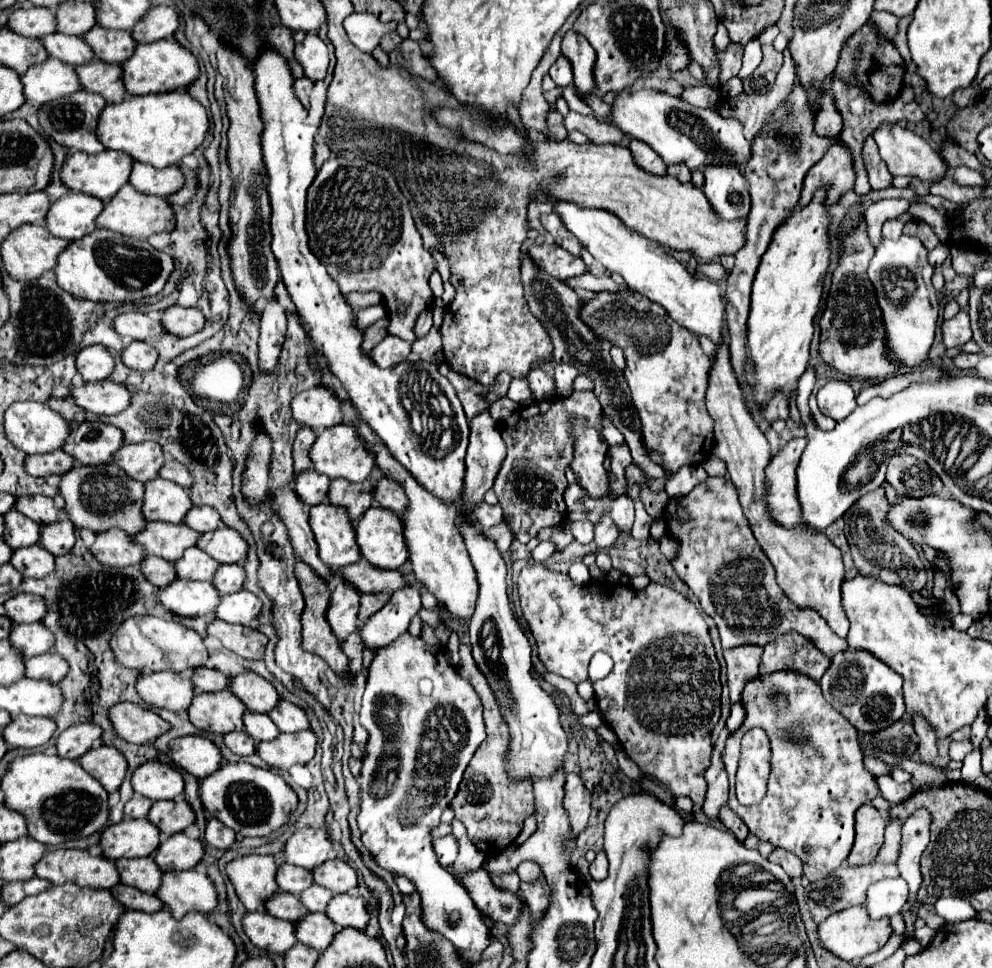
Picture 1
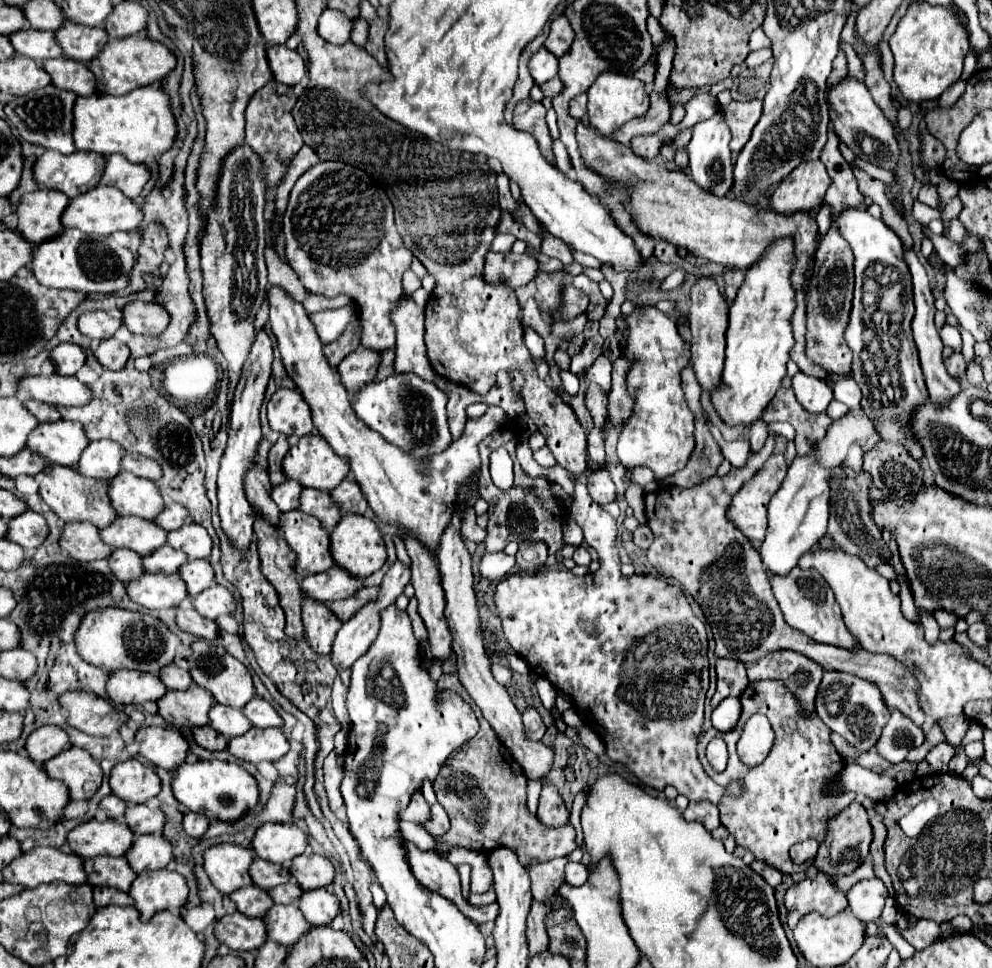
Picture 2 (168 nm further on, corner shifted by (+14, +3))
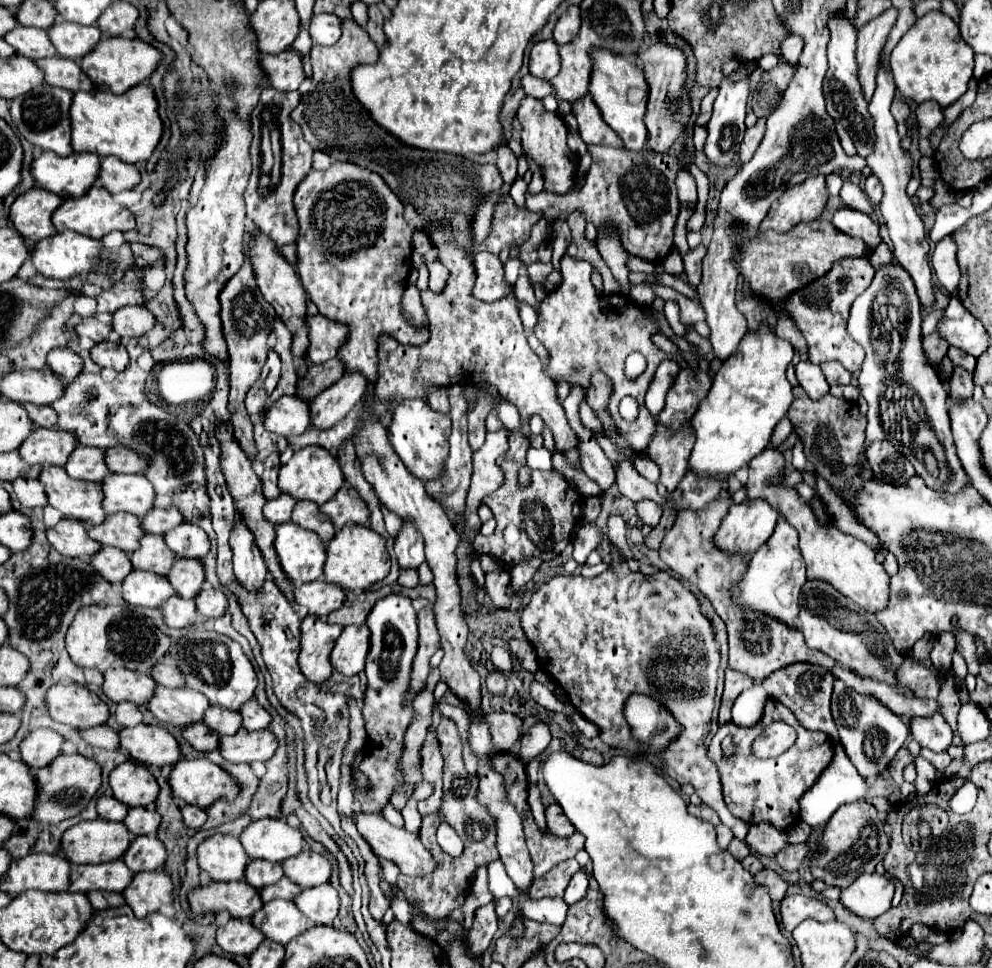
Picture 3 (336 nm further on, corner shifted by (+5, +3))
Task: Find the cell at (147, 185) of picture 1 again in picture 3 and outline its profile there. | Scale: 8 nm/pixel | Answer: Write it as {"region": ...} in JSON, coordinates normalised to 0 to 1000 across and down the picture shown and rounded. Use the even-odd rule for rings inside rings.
{"region":[[[104,162],[102,175],[100,175],[100,191],[106,193],[112,201],[134,195],[142,187],[142,181],[136,170],[120,168],[116,162]]]}

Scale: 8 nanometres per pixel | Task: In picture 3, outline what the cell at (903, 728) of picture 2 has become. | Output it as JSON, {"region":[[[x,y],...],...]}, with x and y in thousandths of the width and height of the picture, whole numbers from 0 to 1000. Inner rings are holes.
{"region":[[[949,737],[941,741],[922,741],[918,743],[918,761],[928,768],[928,772],[934,772],[943,778],[955,776],[955,772],[961,765],[961,753],[953,745]]]}

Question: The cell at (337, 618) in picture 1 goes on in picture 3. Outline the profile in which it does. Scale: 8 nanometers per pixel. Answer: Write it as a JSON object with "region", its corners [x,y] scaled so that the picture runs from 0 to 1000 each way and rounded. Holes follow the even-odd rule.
{"region":[[[314,635],[305,639],[301,689],[307,701],[314,704],[316,708],[324,708],[334,699],[336,689],[332,677],[342,656],[344,646],[332,646],[324,639],[314,639]]]}

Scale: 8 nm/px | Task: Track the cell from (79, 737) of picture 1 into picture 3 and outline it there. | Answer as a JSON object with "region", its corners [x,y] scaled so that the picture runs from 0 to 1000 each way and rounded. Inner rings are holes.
{"region":[[[35,753],[19,770],[21,786],[29,794],[45,792],[61,778],[61,770],[64,770],[64,761],[55,759],[55,755]]]}

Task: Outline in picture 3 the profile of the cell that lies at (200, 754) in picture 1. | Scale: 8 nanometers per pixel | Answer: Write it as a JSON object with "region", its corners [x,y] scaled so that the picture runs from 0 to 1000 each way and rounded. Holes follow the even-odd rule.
{"region":[[[140,747],[126,751],[120,757],[120,772],[128,776],[130,784],[142,790],[176,790],[182,784],[182,776],[174,759],[160,749]]]}

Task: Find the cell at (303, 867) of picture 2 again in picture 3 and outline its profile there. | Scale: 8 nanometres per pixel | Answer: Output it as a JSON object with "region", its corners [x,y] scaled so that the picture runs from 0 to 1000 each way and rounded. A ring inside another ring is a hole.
{"region":[[[307,877],[301,883],[287,887],[285,900],[303,918],[309,918],[309,916],[320,916],[320,914],[332,912],[334,894],[326,883]]]}

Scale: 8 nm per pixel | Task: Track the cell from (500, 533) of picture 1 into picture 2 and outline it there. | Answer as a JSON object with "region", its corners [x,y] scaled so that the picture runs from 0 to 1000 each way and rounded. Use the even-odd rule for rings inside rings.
{"region":[[[474,524],[474,528],[470,528],[470,536],[466,536],[466,553],[478,561],[486,561],[490,557],[490,546],[482,544],[480,530],[476,524]]]}

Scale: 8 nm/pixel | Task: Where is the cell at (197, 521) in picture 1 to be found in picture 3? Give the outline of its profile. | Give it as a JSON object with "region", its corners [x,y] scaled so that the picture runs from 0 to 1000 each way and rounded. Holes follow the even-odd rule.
{"region":[[[154,524],[144,536],[142,536],[142,544],[148,551],[158,551],[164,553],[168,551],[172,544],[178,544],[184,540],[184,534],[180,532],[180,528],[176,524],[166,524],[166,526],[158,526]]]}

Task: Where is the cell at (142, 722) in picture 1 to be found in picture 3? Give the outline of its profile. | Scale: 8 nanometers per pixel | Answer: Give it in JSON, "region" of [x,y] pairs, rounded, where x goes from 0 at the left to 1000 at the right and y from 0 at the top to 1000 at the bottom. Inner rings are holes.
{"region":[[[55,706],[45,720],[47,735],[53,745],[86,753],[104,749],[110,743],[108,728],[80,706]]]}

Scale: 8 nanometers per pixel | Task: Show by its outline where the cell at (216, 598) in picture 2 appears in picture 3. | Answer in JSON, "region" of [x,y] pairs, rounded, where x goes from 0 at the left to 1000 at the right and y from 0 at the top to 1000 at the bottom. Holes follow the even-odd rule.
{"region":[[[207,604],[199,615],[197,615],[197,627],[199,633],[207,639],[217,639],[223,637],[229,631],[229,617],[225,615],[225,611],[215,608],[213,604]]]}

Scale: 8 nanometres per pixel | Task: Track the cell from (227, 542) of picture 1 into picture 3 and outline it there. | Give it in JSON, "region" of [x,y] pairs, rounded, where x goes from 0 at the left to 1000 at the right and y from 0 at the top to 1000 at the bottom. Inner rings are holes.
{"region":[[[182,540],[180,544],[168,549],[164,553],[168,565],[178,573],[178,575],[189,575],[189,577],[205,577],[211,571],[211,555],[209,551],[193,540]]]}

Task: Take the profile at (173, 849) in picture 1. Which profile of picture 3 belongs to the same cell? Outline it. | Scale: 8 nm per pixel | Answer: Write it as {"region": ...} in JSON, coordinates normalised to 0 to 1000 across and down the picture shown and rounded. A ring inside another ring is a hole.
{"region":[[[156,863],[154,865],[136,865],[124,883],[126,894],[132,900],[162,898],[166,894],[166,887],[168,887],[168,879]]]}

